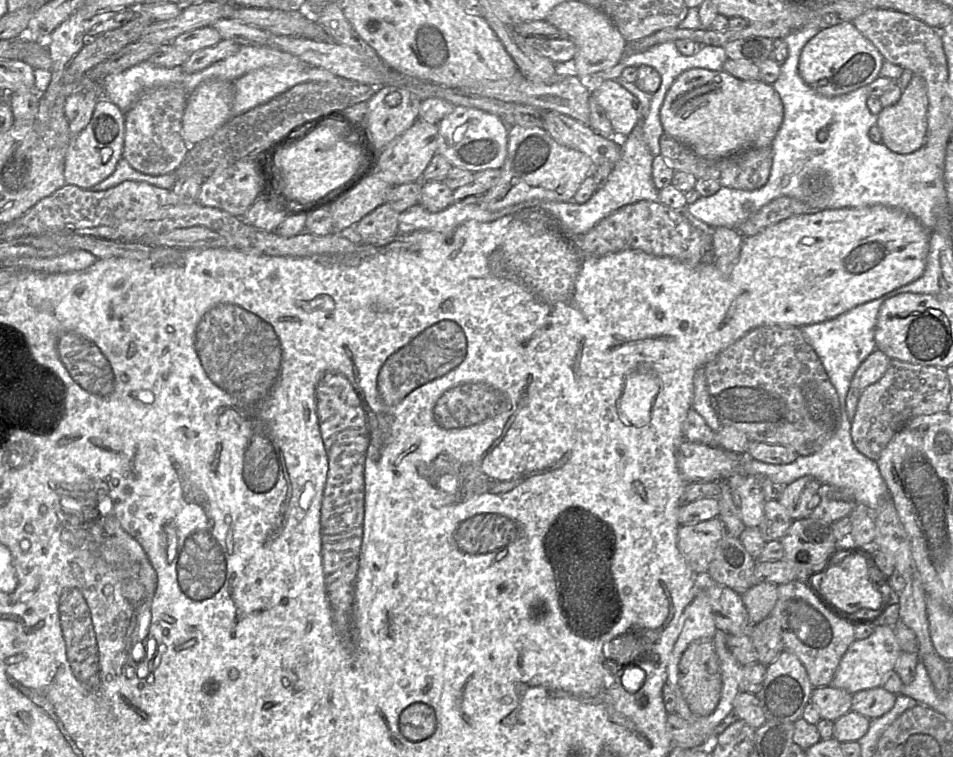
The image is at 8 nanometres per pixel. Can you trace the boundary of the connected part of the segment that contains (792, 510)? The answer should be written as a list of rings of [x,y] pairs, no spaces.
[[[812,476],[801,477],[785,487],[779,503],[793,521],[809,518],[812,510],[820,503],[817,493],[822,485]]]

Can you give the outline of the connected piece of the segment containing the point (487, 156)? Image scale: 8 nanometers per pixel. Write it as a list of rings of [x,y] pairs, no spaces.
[[[456,106],[438,124],[437,154],[444,156],[452,165],[473,173],[486,169],[501,169],[507,156],[509,127],[497,116],[476,108]]]

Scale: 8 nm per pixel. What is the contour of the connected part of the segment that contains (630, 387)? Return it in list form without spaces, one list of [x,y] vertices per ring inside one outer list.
[[[650,373],[632,374],[625,383],[619,399],[620,414],[635,426],[646,424],[659,392],[659,381]]]

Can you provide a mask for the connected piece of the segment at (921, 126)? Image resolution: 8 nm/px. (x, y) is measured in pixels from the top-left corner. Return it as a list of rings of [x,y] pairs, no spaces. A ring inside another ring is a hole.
[[[913,74],[908,86],[903,90],[900,100],[889,107],[884,107],[877,115],[883,144],[898,154],[910,154],[919,150],[926,142],[928,96],[925,80]]]

